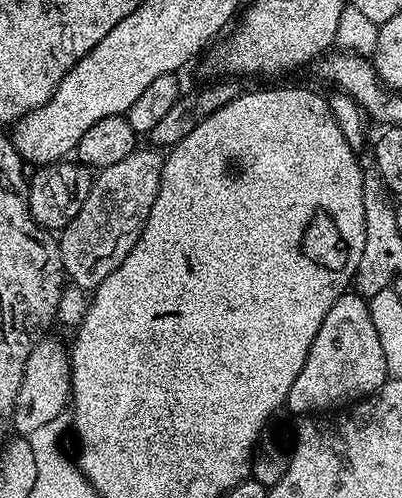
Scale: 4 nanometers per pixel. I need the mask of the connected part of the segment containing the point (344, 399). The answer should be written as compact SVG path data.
M346 292L331 304L331 312L327 312L319 332L315 332L303 372L291 384L287 410L296 416L333 412L377 393L386 381L383 348L379 344L379 332L375 332L375 323L371 321L369 303L356 292Z

